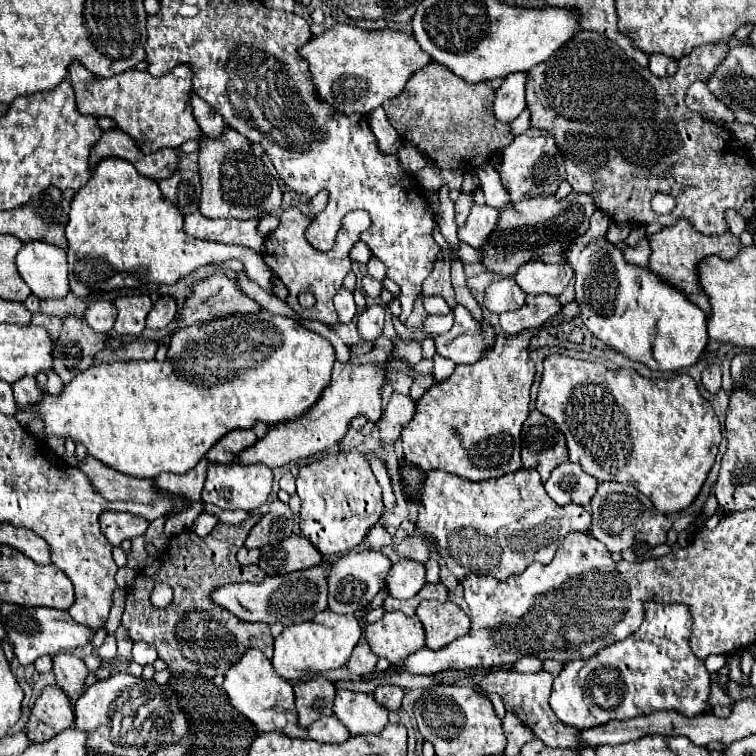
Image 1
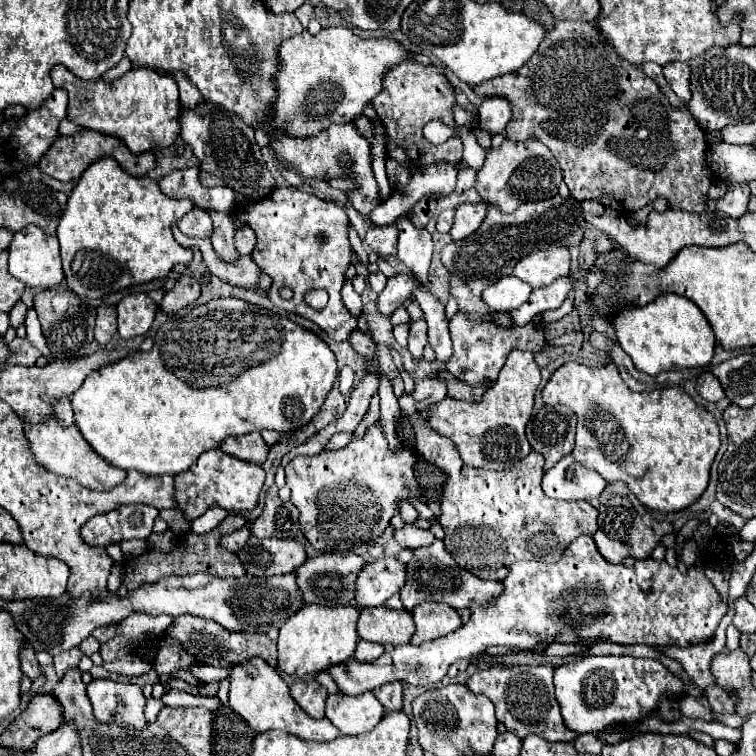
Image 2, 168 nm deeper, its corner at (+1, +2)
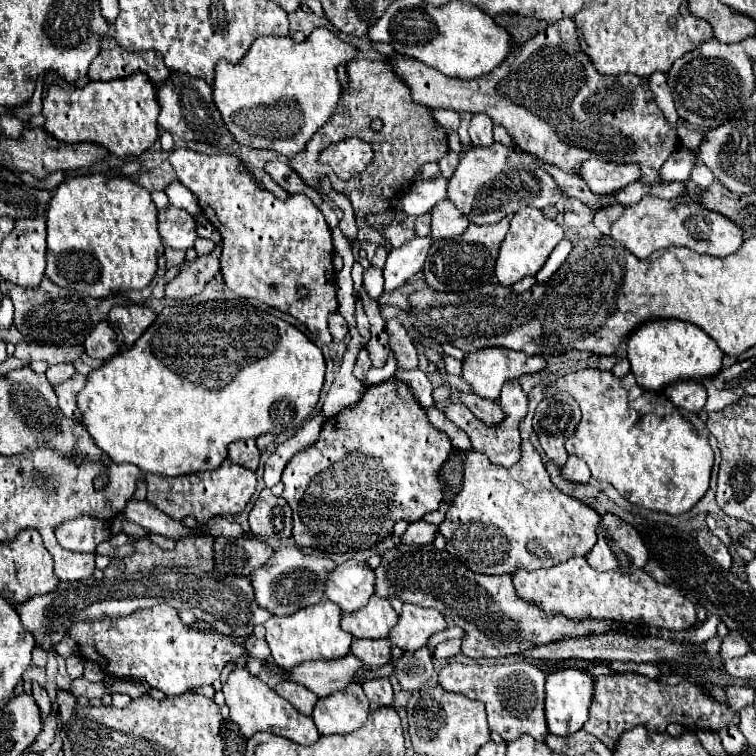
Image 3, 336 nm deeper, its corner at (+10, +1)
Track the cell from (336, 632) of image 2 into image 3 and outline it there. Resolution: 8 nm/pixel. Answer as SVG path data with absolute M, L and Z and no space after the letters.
M321 601L313 607L299 609L293 615L277 617L273 615L267 623L267 643L271 647L271 657L281 669L293 669L301 665L301 661L317 661L317 659L339 659L349 653L349 645L353 641L351 633L345 633L339 627L341 607L333 605L333 601Z

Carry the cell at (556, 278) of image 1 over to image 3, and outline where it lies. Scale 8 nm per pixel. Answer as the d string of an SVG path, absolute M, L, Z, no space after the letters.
M521 207L517 213L511 215L511 227L501 243L497 265L495 265L495 277L501 285L513 285L521 281L523 277L537 275L537 271L545 265L549 259L549 253L555 249L555 245L563 239L563 227L555 221L549 221L541 215L535 207Z

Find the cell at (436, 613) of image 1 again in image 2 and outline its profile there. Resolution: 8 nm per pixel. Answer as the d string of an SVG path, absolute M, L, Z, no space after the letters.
M422 602L412 610L412 616L414 616L416 632L410 644L422 644L428 640L436 640L462 626L458 612L442 602Z

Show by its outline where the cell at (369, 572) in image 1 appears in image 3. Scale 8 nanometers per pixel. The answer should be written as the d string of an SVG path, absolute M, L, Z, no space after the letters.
M297 547L277 549L263 569L251 575L255 599L261 607L267 607L273 615L291 615L303 607L317 605L325 599L325 581L329 577L329 571L333 571L335 567L337 567L335 561L305 555Z

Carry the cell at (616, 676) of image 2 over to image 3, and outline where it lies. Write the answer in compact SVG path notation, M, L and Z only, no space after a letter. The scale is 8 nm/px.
M565 667L547 675L545 683L545 717L549 733L553 735L573 735L583 729L589 719L589 701L593 701L593 677L587 671Z

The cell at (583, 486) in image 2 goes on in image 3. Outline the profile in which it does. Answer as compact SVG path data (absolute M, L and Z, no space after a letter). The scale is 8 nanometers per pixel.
M569 457L567 463L561 467L561 477L565 477L565 481L569 483L589 483L591 479L591 473L589 473L589 467L583 459L579 457Z

